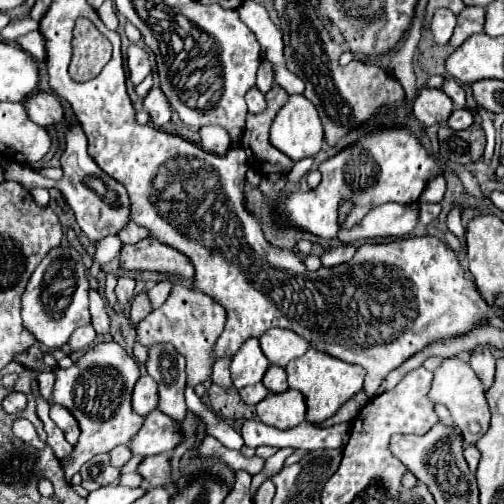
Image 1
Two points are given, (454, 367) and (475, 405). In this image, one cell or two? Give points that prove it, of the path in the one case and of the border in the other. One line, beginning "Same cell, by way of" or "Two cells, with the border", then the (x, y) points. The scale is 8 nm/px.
Same cell, by way of (458, 395)

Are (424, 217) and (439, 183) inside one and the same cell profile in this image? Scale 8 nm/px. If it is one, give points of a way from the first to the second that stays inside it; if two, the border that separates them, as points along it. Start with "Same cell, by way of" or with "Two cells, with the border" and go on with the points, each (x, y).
Two cells, with the border (419, 202), (441, 204)

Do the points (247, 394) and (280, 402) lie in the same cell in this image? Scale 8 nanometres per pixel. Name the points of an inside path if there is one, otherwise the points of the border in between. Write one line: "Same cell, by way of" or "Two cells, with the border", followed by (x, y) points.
Two cells, with the border (256, 406), (257, 403), (263, 401), (263, 399), (265, 399), (267, 395), (270, 395), (270, 393)

